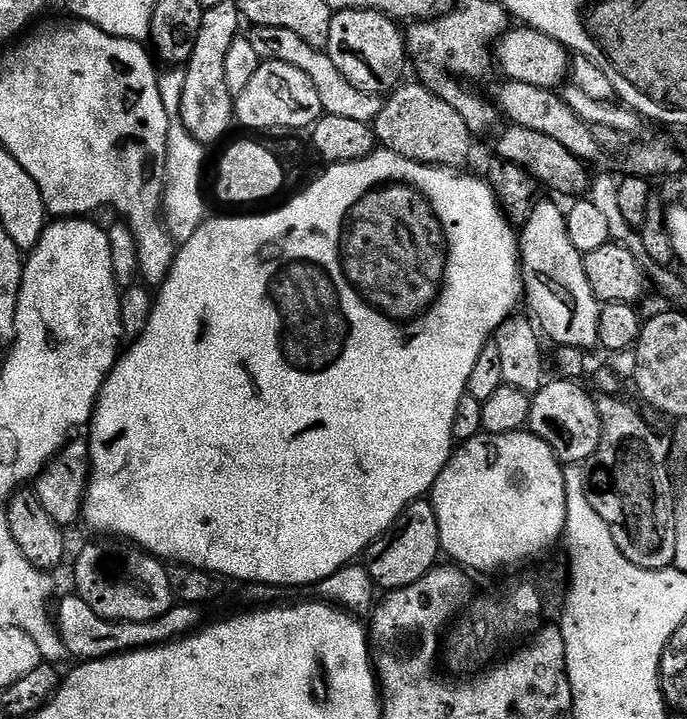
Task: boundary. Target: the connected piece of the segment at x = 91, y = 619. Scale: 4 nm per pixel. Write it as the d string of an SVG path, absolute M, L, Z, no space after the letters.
M79 594L71 595L62 597L60 605L58 605L58 600L54 608L54 619L56 629L66 646L69 657L76 662L101 660L103 656L117 656L123 652L155 648L157 644L166 644L181 639L201 623L201 621L199 622L201 609L182 603L177 603L170 610L166 610L166 614L162 614L162 618L150 618L150 622L107 620L94 614L94 610L90 610L90 606L86 606L86 602Z

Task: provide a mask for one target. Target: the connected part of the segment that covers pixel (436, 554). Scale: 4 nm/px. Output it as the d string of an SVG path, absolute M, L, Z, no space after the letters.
M421 498L412 501L412 505L390 525L388 531L383 532L364 551L362 563L377 589L389 593L418 582L418 578L437 567L441 556L438 518L434 514L434 506L431 499Z

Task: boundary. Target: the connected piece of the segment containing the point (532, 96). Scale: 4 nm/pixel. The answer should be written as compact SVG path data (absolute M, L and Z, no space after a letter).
M508 80L497 90L494 103L499 115L503 119L505 116L509 125L526 130L538 130L538 134L546 134L546 138L554 138L554 142L566 146L566 150L570 150L570 154L574 154L581 162L587 162L601 155L601 150L591 134L592 125L578 118L568 104L564 103L563 97L551 88L539 88L530 86L526 82Z

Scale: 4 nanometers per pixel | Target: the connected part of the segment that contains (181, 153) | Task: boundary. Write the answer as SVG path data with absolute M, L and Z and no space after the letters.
M168 70L160 76L160 93L162 106L168 107L168 156L164 160L162 176L164 190L162 193L162 219L167 227L168 235L173 241L183 242L190 239L200 229L206 219L204 213L204 196L200 193L200 179L204 176L205 145L198 143L186 130L186 126L179 116L182 106L182 90L184 89L184 73L180 70Z

